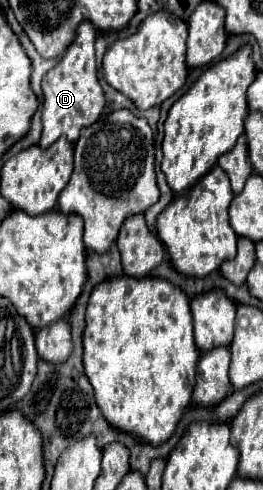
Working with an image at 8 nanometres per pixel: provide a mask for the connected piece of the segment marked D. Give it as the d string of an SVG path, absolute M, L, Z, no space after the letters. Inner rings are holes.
M82 21L78 25L78 35L76 41L70 45L62 61L46 73L42 79L42 91L44 91L44 107L42 107L42 137L40 137L40 147L48 149L54 141L64 137L70 143L76 143L82 129L98 121L106 99L104 91L98 83L98 71L96 71L96 55L94 55L94 39L96 39L96 29L90 25L90 21Z

